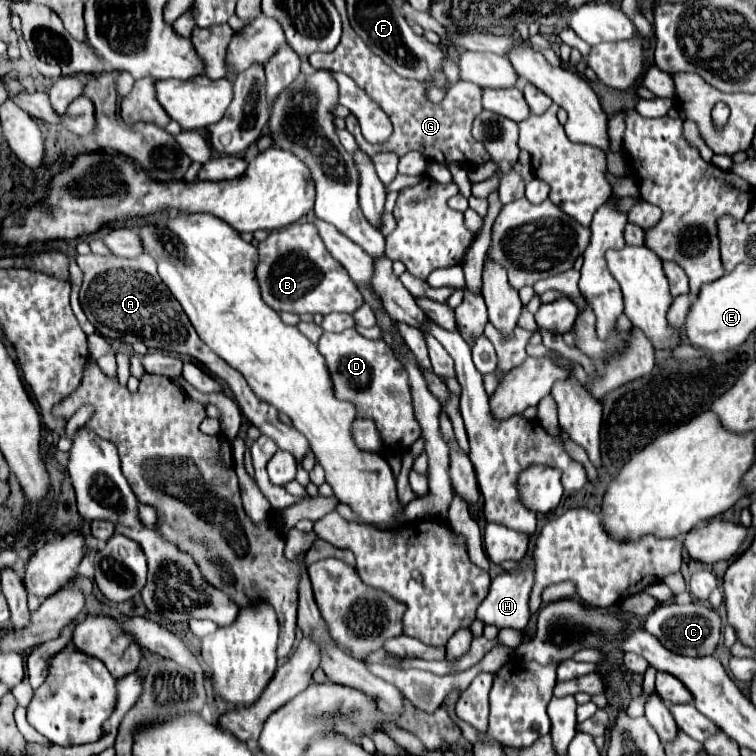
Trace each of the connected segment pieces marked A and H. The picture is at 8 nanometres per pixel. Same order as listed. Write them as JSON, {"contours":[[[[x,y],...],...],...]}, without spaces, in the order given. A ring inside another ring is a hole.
{"contours":[[[[88,254],[88,256],[78,256],[76,262],[84,274],[82,288],[80,288],[80,304],[88,320],[96,326],[98,334],[102,334],[108,340],[120,340],[124,344],[134,344],[138,340],[138,342],[144,342],[148,348],[166,350],[174,354],[188,354],[196,358],[206,366],[206,370],[210,370],[214,376],[218,376],[230,386],[242,414],[254,426],[258,426],[262,434],[270,436],[282,450],[288,450],[290,454],[294,454],[298,462],[304,460],[310,448],[308,440],[300,436],[300,432],[296,432],[294,428],[280,424],[276,408],[262,402],[250,390],[244,376],[240,376],[240,372],[228,366],[196,336],[196,330],[192,328],[188,316],[184,316],[184,310],[180,308],[178,300],[168,292],[166,284],[160,280],[156,272],[156,262],[152,260],[150,254],[142,254],[140,258],[132,258],[132,260],[118,258],[118,256]]],[[[526,564],[516,572],[502,572],[492,580],[488,596],[476,610],[476,618],[484,626],[524,630],[530,612],[528,596],[534,584],[534,566]]]]}

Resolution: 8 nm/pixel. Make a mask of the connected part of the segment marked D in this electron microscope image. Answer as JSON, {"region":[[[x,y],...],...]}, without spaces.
{"region":[[[344,330],[340,334],[324,332],[318,340],[318,350],[330,368],[336,396],[356,404],[358,418],[374,418],[376,428],[388,448],[406,450],[420,438],[420,424],[414,416],[408,372],[392,356],[382,338],[368,340],[356,330]]]}

